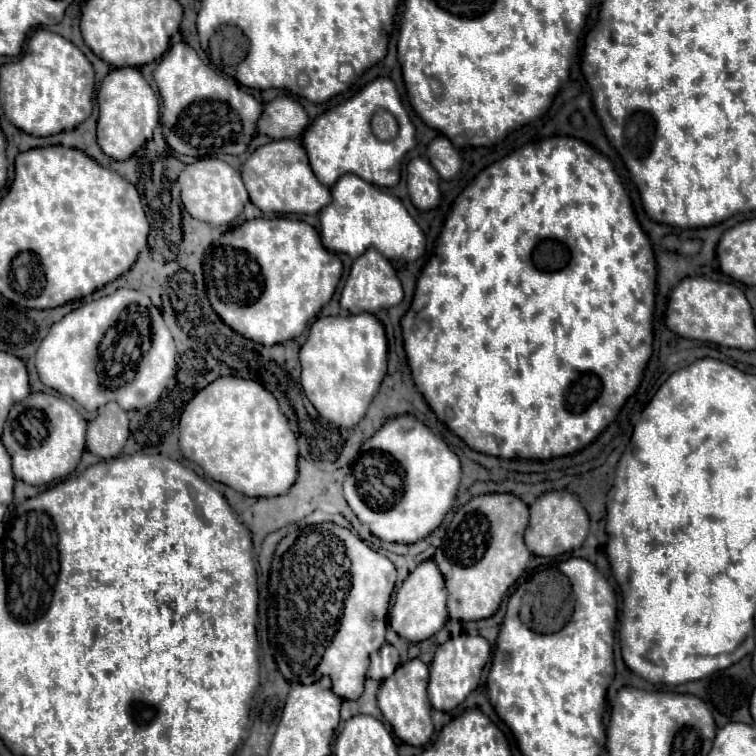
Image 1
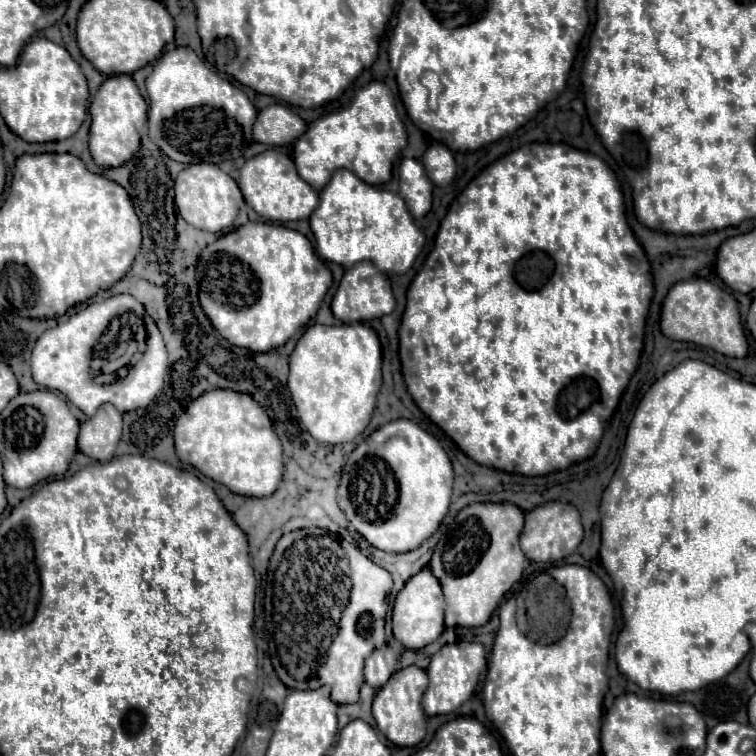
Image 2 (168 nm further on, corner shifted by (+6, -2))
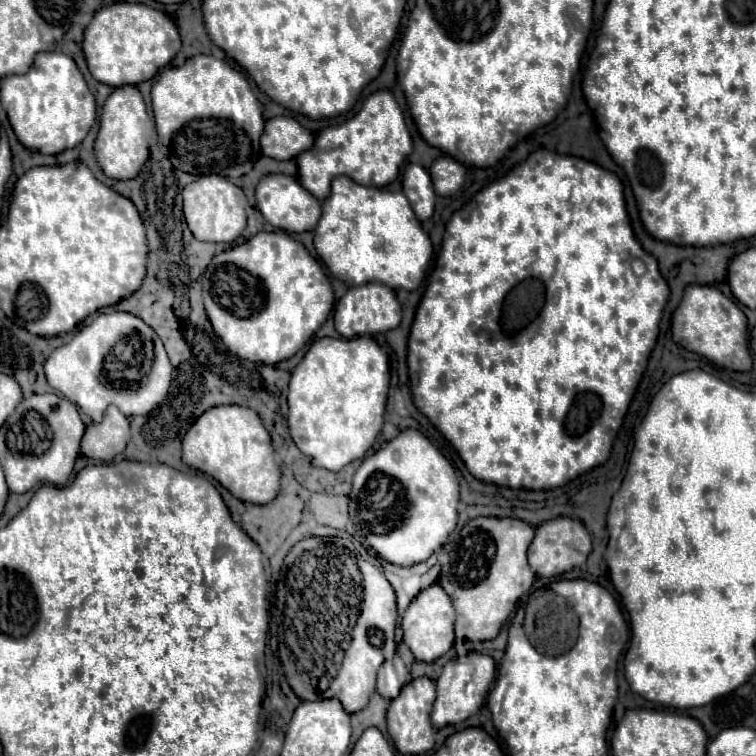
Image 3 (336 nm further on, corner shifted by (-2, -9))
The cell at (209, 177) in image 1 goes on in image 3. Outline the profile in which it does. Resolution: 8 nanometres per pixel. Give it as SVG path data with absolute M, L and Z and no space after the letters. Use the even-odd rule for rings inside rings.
M203 175L197 181L189 183L183 191L183 213L185 221L197 241L211 241L211 243L231 243L235 241L245 225L247 225L247 215L245 215L245 205L247 199L243 191L229 183L221 175Z

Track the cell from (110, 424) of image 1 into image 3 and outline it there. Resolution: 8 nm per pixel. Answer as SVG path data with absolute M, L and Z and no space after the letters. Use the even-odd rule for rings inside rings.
M109 407L101 423L93 423L85 429L81 439L81 453L91 459L111 461L123 453L129 439L129 419L117 409Z

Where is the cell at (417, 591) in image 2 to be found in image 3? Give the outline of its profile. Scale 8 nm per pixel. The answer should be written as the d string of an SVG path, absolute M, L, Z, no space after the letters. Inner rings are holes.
M431 585L427 589L423 589L413 603L407 607L407 611L403 613L403 641L405 645L411 649L411 653L415 655L417 661L425 661L431 663L435 659L439 659L441 655L445 655L451 645L453 645L453 623L455 623L455 609L453 603L449 601L449 595L441 589L441 585Z

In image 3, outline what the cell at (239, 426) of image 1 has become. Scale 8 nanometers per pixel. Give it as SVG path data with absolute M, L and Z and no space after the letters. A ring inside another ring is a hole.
M221 405L203 413L183 437L183 461L211 475L233 497L249 503L269 503L279 493L281 471L275 463L271 437L257 413L239 405Z

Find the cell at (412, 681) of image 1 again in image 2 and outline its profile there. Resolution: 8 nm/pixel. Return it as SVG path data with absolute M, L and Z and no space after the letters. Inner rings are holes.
M407 666L403 670L397 670L389 682L377 692L373 700L373 718L377 722L377 728L395 744L395 746L417 746L425 734L427 734L427 716L421 710L421 732L419 732L419 700L425 692L425 686L429 684L425 670L417 666Z

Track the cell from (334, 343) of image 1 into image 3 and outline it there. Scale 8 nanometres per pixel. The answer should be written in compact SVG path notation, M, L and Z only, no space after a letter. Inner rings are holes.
M329 337L317 339L305 353L303 361L291 373L287 395L289 435L297 445L297 449L311 459L313 467L323 467L327 471L341 471L351 461L363 457L367 449L375 443L383 427L387 391L389 391L389 363L385 353L373 339L369 337L357 337L351 341Z

